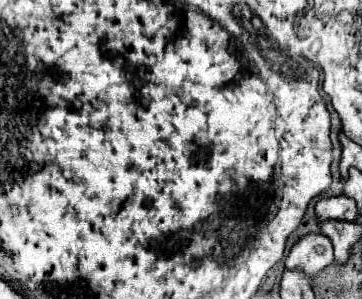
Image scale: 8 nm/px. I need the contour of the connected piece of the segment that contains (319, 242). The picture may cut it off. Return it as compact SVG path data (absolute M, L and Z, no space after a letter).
M308 234L292 246L286 258L286 268L304 272L312 282L332 262L332 242L322 234Z

